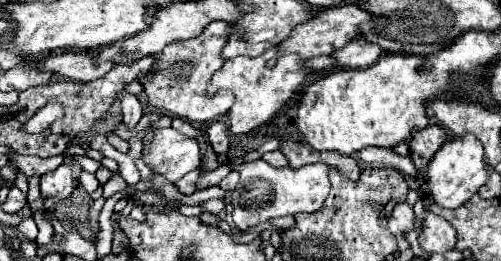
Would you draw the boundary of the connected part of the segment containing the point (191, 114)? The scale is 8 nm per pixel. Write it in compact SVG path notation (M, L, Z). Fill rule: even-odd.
M210 22L206 30L202 30L200 36L192 40L180 40L166 46L166 50L154 54L154 64L150 72L140 74L138 82L144 86L146 102L160 110L168 112L178 118L186 118L192 124L204 124L218 120L226 110L230 110L230 94L216 94L214 98L206 98L206 86L216 70L222 68L224 60L220 58L220 52L228 40L230 24L226 22Z

